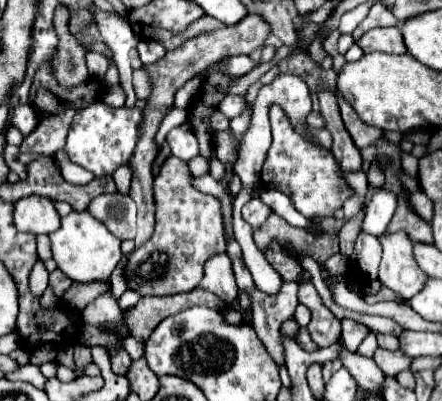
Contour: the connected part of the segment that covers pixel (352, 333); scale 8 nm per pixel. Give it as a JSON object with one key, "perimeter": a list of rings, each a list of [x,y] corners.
{"perimeter":[[[341,318],[341,338],[343,338],[343,344],[351,350],[357,350],[359,344],[363,342],[363,338],[369,334],[367,326],[365,324],[359,324],[351,318]]]}

